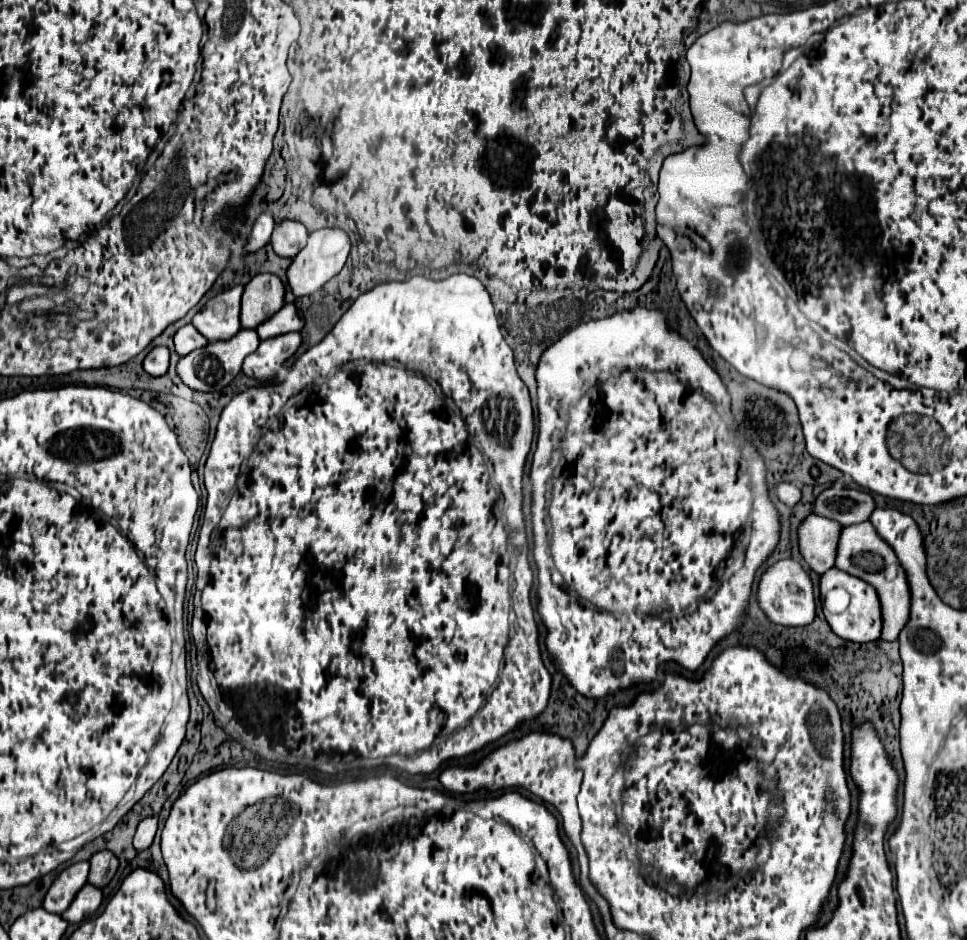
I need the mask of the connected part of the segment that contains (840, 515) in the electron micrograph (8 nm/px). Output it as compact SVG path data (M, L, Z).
M828 488L814 502L816 514L838 520L842 526L866 522L874 508L876 504L868 492L846 488Z

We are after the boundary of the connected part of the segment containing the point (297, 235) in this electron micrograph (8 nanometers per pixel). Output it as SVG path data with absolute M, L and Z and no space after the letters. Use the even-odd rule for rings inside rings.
M286 220L276 226L270 244L278 256L294 258L302 250L302 246L306 246L308 234L310 232L306 230L304 224L294 222L294 220Z

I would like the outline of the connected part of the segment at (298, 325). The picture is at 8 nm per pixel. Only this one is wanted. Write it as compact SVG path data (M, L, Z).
M286 304L270 320L260 324L256 328L256 332L258 332L260 340L268 340L268 338L282 336L282 334L288 334L288 332L300 332L302 328L304 328L302 314L298 312L298 308L294 304Z

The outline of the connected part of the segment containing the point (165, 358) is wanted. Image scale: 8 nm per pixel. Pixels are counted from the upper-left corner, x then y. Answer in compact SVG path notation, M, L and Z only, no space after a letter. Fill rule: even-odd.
M164 346L154 348L144 360L144 370L150 376L164 376L168 372L168 366L170 366L170 352Z

